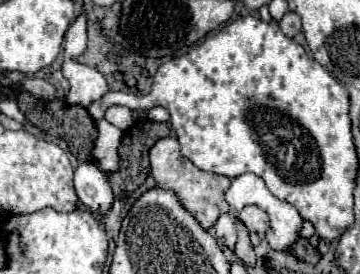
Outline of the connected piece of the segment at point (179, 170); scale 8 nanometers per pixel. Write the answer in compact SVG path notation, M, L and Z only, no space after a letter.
M168 136L158 140L152 150L150 150L150 172L156 180L158 186L162 188L170 188L176 192L176 196L180 198L182 206L208 230L216 224L216 220L228 212L228 202L226 202L226 190L230 188L230 180L226 176L218 176L218 174L210 174L204 170L198 170L190 160L182 158L180 154L180 146L178 140Z

